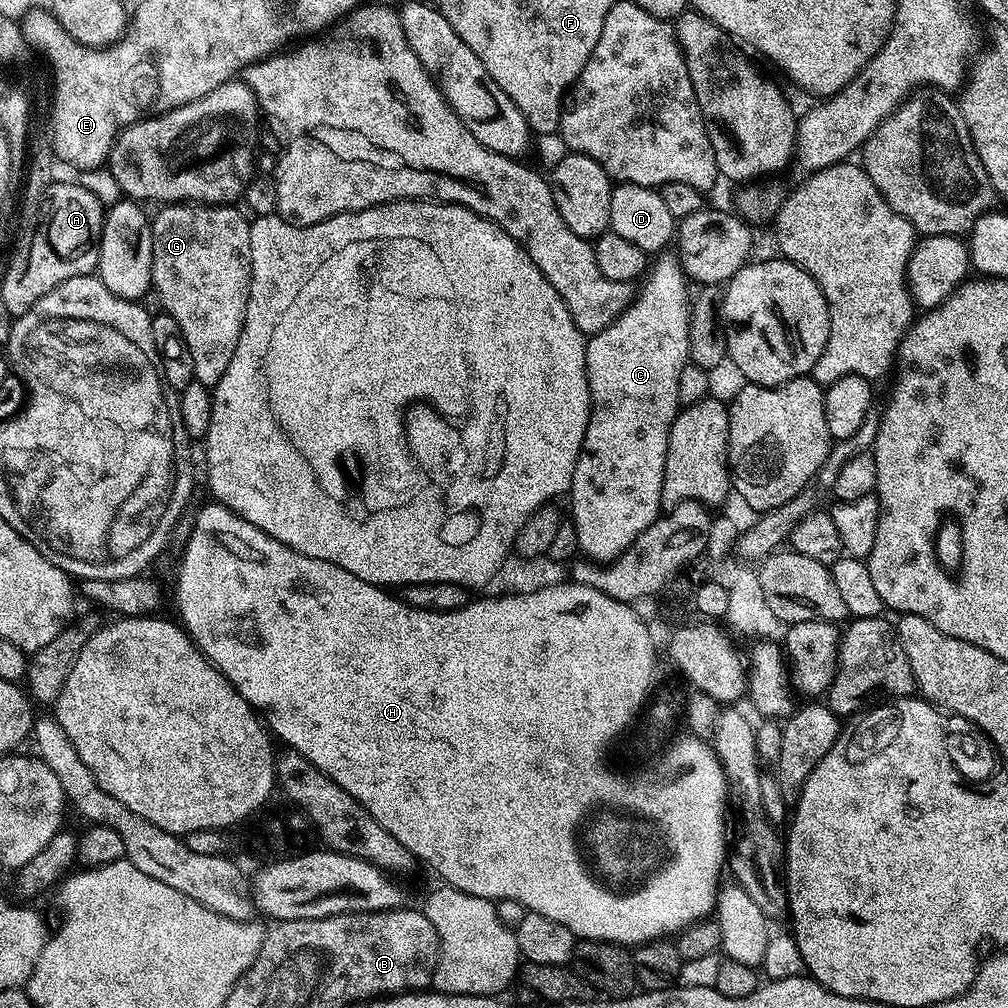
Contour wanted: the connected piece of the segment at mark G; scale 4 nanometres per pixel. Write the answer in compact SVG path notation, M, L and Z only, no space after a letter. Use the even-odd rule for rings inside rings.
M168 202L152 221L152 288L160 295L160 304L165 313L178 322L178 330L182 330L182 338L186 342L186 350L190 350L193 360L195 379L200 384L214 388L226 368L230 358L234 358L234 346L238 346L238 334L242 334L242 326L246 318L246 302L250 298L250 282L252 281L252 263L250 262L250 220L232 204L207 204L201 202Z

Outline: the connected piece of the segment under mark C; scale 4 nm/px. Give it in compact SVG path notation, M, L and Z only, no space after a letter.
M656 284L656 288L660 288L660 292L652 292L648 300L629 303L613 324L595 333L586 344L592 413L586 426L584 450L574 466L570 520L578 530L580 552L597 562L611 562L622 555L638 534L662 515L660 499L666 470L668 427L682 407L678 398L678 378L689 363L684 336L676 336L676 328L684 328L684 308L688 304L676 304L676 300L680 300L680 288L672 288L672 292L664 292L668 284Z

